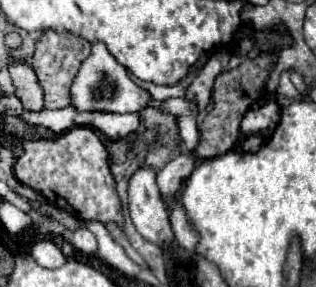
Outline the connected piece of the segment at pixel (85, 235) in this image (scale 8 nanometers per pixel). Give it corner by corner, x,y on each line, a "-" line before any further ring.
88,228
76,230
72,234
72,244
74,244
74,248
78,248
80,252
86,252
86,254
94,254
98,250
96,238
94,238
94,234

